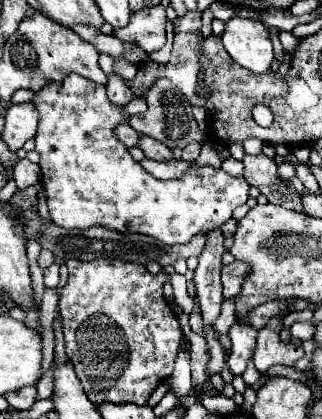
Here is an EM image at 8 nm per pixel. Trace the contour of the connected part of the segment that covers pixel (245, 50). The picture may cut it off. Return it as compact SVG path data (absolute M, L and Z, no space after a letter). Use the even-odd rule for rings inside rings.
M235 16L225 24L221 40L229 56L239 66L251 70L253 74L263 74L271 70L275 58L273 44L269 30L261 22Z

